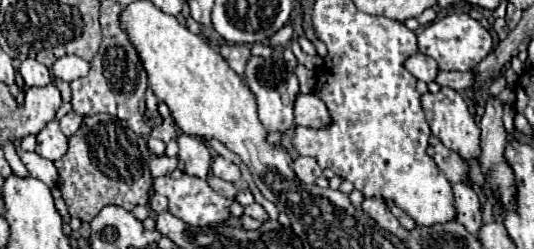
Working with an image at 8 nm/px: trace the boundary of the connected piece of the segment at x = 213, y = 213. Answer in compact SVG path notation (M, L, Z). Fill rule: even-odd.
M186 173L180 179L172 179L172 177L158 177L158 179L154 179L154 191L162 193L164 197L168 197L170 213L174 217L182 219L188 225L196 225L196 227L208 227L208 225L226 221L230 217L230 205L234 203L234 199L216 195L208 187L208 183L204 179L198 179L198 177L186 175Z

